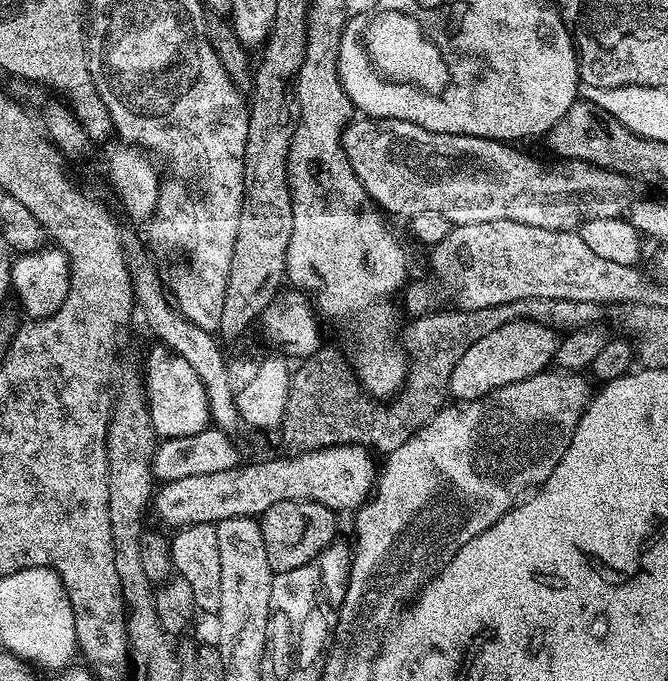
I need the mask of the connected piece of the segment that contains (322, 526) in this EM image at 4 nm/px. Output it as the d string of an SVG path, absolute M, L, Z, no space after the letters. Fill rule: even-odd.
M287 500L270 506L270 510L266 510L264 515L259 517L259 522L262 538L266 542L266 558L270 562L273 573L298 570L298 566L306 566L319 552L323 552L329 544L333 543L337 539L336 516L337 513L333 509L313 500Z

